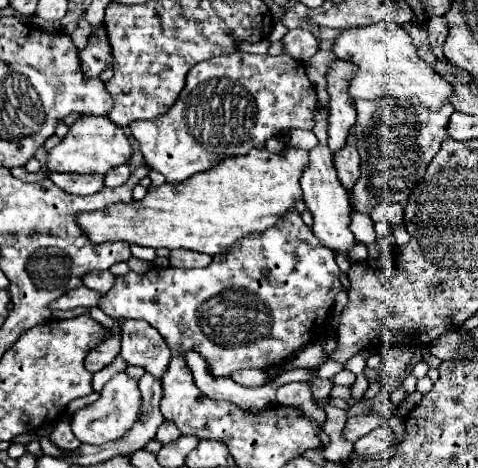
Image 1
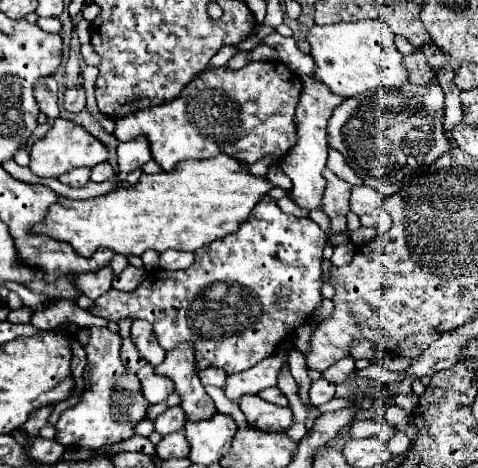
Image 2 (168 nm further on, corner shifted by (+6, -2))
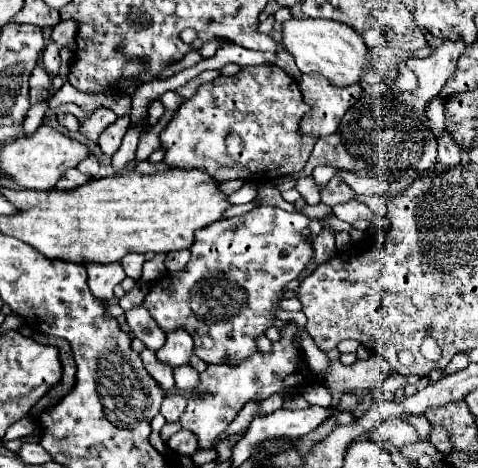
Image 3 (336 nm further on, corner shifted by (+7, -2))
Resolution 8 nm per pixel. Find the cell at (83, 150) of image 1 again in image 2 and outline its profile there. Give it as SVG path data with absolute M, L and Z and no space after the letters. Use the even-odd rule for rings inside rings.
M54 119L50 131L34 141L30 149L30 171L38 177L60 177L62 173L68 173L76 167L94 167L108 159L108 149L94 139L84 127L74 125L66 119Z

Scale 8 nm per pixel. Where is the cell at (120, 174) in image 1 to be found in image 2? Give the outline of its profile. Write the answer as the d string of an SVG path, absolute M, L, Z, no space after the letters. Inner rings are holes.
M98 163L92 173L90 173L90 181L96 181L96 183L102 183L106 179L110 179L114 175L114 169L110 163Z

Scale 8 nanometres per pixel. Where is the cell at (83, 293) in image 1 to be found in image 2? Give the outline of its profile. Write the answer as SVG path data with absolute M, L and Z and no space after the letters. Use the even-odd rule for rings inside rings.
M20 307L20 309L10 309L10 313L8 313L8 317L6 317L6 319L8 319L10 323L26 324L30 323L32 313L34 313L34 311L32 309L28 309L28 307Z

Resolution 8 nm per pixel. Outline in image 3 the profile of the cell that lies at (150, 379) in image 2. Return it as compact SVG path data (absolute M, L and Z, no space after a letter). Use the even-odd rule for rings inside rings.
M143 349L141 351L141 359L145 363L145 369L149 371L149 375L153 375L153 379L163 387L163 389L171 389L175 385L173 381L173 369L169 365L163 365L157 361L155 353L151 349Z

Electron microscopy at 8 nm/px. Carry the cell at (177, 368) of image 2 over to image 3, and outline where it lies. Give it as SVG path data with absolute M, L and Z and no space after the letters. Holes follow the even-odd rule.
M187 331L169 333L165 345L157 351L157 359L161 363L169 363L173 369L189 365L191 355L193 355L193 339Z

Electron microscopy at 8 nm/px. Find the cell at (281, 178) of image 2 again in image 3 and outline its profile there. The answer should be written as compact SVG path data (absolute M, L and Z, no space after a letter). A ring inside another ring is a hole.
M313 177L299 179L295 189L297 189L297 191L301 191L301 195L305 197L307 205L317 205L317 203L321 201L321 199L319 199L319 193L317 193L317 189L315 189L315 181L313 181Z

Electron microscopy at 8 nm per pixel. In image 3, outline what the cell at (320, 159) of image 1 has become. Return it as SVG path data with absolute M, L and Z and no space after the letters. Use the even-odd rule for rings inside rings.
M301 75L297 83L305 103L311 107L299 125L299 133L313 137L331 135L345 111L361 97L363 91L359 85L333 87L325 77L319 75Z

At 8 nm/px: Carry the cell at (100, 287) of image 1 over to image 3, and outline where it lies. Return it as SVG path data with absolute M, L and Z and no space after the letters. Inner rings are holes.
M89 263L85 265L87 267L87 283L89 283L89 289L91 293L97 297L97 299L111 299L113 297L113 289L127 277L123 267L119 263Z

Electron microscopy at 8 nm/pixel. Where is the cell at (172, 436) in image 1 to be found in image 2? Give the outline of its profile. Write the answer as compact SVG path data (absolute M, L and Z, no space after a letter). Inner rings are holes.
M170 407L166 409L154 423L156 431L162 433L162 435L168 435L168 433L174 433L178 429L182 429L186 423L186 413L182 407Z

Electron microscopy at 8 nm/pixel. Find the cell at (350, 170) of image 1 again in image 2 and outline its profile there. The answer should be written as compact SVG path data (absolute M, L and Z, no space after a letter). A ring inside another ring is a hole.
M330 169L324 171L324 179L328 181L328 185L322 195L322 211L330 217L330 237L342 235L346 233L346 213L352 185L338 179Z

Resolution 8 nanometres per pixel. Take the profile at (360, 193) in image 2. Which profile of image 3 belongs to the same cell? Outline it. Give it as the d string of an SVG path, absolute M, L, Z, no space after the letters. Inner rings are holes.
M333 177L321 191L321 203L333 207L337 203L347 203L347 201L353 201L357 197L357 193L347 185L343 183L339 177Z

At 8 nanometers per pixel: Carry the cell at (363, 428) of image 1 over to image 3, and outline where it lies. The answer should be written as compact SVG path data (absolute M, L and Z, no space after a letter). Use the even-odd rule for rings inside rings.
M385 419L385 423L377 425L377 429L371 431L371 439L383 445L393 445L393 447L419 441L415 429L403 419Z

